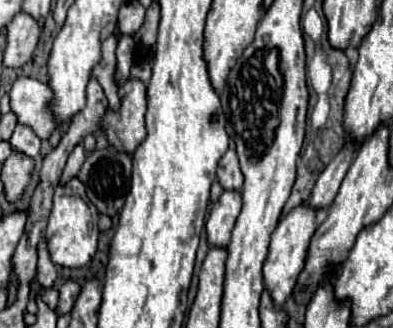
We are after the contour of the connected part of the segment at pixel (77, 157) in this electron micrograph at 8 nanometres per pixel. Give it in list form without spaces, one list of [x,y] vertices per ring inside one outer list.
[[[76,144],[76,146],[74,146],[74,150],[70,152],[70,156],[68,157],[67,163],[62,172],[62,182],[66,182],[68,178],[77,176],[86,158],[85,152],[86,151],[84,150],[84,146],[82,146],[82,144]]]

